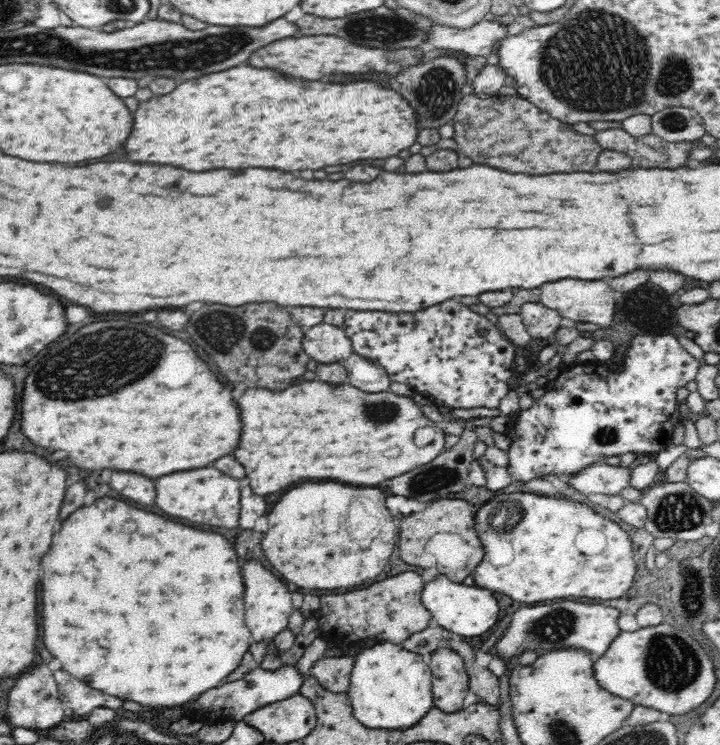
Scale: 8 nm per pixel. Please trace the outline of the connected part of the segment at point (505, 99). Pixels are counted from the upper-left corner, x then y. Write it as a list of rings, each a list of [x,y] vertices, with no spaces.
[[[490,95],[489,98],[478,98],[475,96],[463,96],[458,103],[458,112],[454,115],[452,120],[452,125],[454,127],[455,133],[453,134],[453,139],[458,142],[458,148],[468,156],[472,158],[474,164],[488,164],[488,166],[496,166],[500,170],[508,170],[512,174],[518,174],[518,172],[524,172],[524,174],[554,174],[554,172],[572,172],[572,170],[578,170],[578,172],[590,172],[594,170],[596,166],[596,160],[600,156],[603,148],[596,142],[593,136],[580,134],[576,132],[570,124],[566,124],[560,120],[556,120],[554,117],[550,116],[548,113],[540,110],[537,106],[534,106],[529,100],[522,98],[520,95]]]

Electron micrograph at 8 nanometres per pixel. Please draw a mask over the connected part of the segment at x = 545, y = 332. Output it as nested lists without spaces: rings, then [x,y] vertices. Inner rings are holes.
[[[528,302],[521,307],[519,316],[526,330],[535,338],[552,339],[560,328],[562,318],[556,310],[551,310],[538,302]]]

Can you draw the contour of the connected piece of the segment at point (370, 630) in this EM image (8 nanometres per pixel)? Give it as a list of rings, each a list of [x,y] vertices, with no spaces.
[[[402,572],[398,576],[385,578],[380,582],[374,582],[368,588],[362,588],[362,592],[354,592],[348,596],[324,596],[319,593],[320,608],[315,616],[322,624],[338,626],[338,622],[348,624],[356,628],[358,624],[358,634],[360,638],[382,638],[382,641],[390,641],[400,645],[414,632],[420,632],[428,626],[433,625],[432,613],[421,601],[421,592],[424,588],[424,580],[418,572]]]

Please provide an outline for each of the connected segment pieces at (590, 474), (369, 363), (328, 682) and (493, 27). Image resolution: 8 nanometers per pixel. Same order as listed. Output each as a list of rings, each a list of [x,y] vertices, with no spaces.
[[[595,463],[576,474],[570,474],[566,480],[573,490],[587,497],[590,494],[619,495],[621,490],[630,486],[630,478],[632,469],[629,467]]]
[[[353,353],[342,365],[347,372],[346,382],[352,386],[371,393],[388,391],[390,375],[378,363]]]
[[[324,657],[316,659],[308,674],[313,676],[322,687],[334,693],[346,693],[349,689],[351,670],[355,658]]]
[[[482,19],[467,29],[433,25],[426,41],[433,48],[446,48],[471,56],[487,57],[494,44],[507,36],[507,27],[502,22]]]

